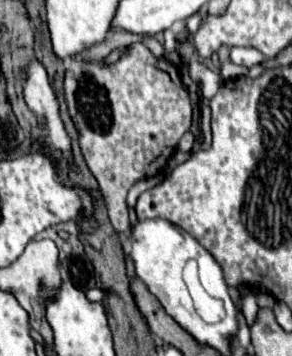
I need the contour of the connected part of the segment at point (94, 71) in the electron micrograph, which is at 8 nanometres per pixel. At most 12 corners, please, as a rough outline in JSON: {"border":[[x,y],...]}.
{"border":[[142,43],[74,57],[68,113],[108,219],[164,169],[192,107]]}

